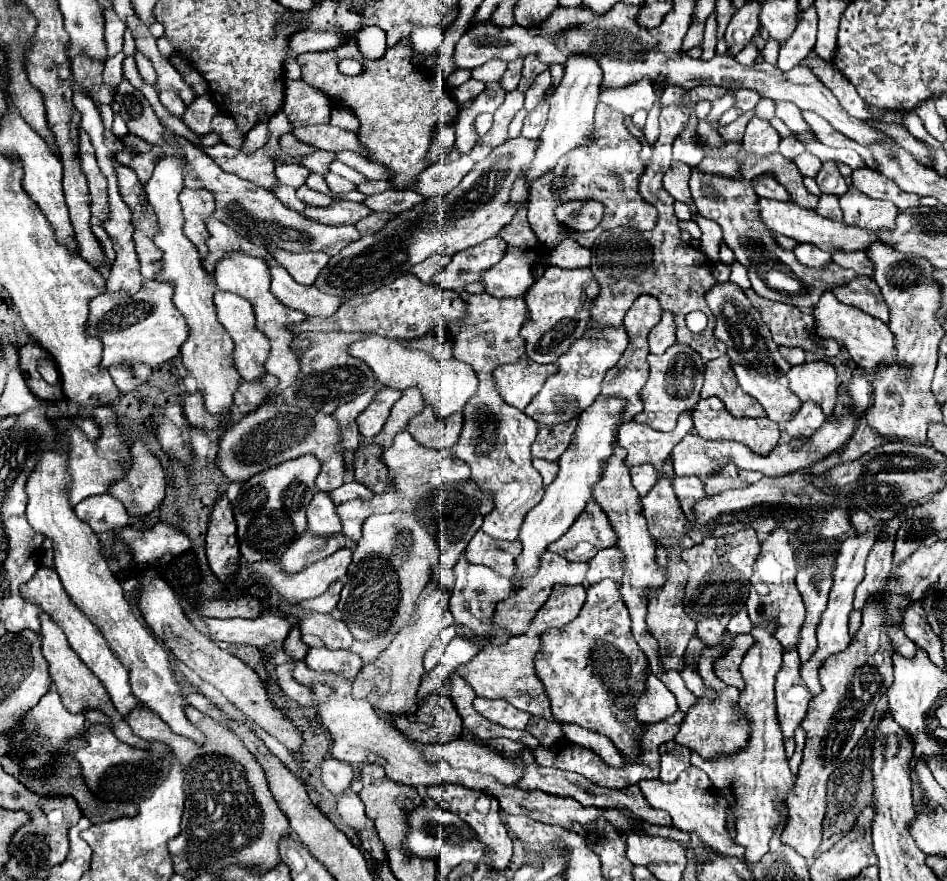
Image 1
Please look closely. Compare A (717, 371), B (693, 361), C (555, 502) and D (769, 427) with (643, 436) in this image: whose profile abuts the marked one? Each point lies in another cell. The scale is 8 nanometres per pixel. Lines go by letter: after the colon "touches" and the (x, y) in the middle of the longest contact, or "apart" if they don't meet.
A: apart
B: touches (657, 430)
C: touches (617, 430)
D: touches (691, 418)

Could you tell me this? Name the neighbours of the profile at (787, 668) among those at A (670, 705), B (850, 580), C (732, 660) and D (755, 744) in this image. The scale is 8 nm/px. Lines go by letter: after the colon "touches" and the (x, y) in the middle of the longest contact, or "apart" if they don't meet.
A: apart
B: touches (804, 682)
C: apart
D: touches (776, 707)

